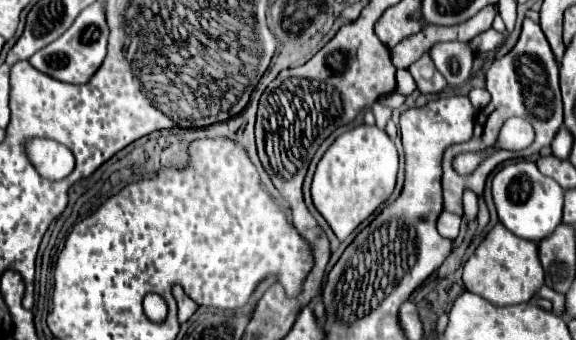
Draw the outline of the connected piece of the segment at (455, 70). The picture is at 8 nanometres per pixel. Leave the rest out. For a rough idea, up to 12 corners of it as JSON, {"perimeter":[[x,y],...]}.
{"perimeter":[[460,41],[436,43],[430,55],[448,85],[472,75],[474,53]]}

